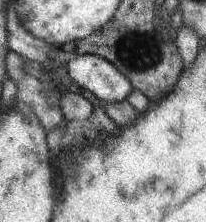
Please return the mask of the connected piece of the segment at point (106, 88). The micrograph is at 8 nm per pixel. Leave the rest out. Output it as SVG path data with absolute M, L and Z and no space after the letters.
M93 54L75 55L66 64L69 77L97 100L115 104L125 100L133 85L112 62Z

